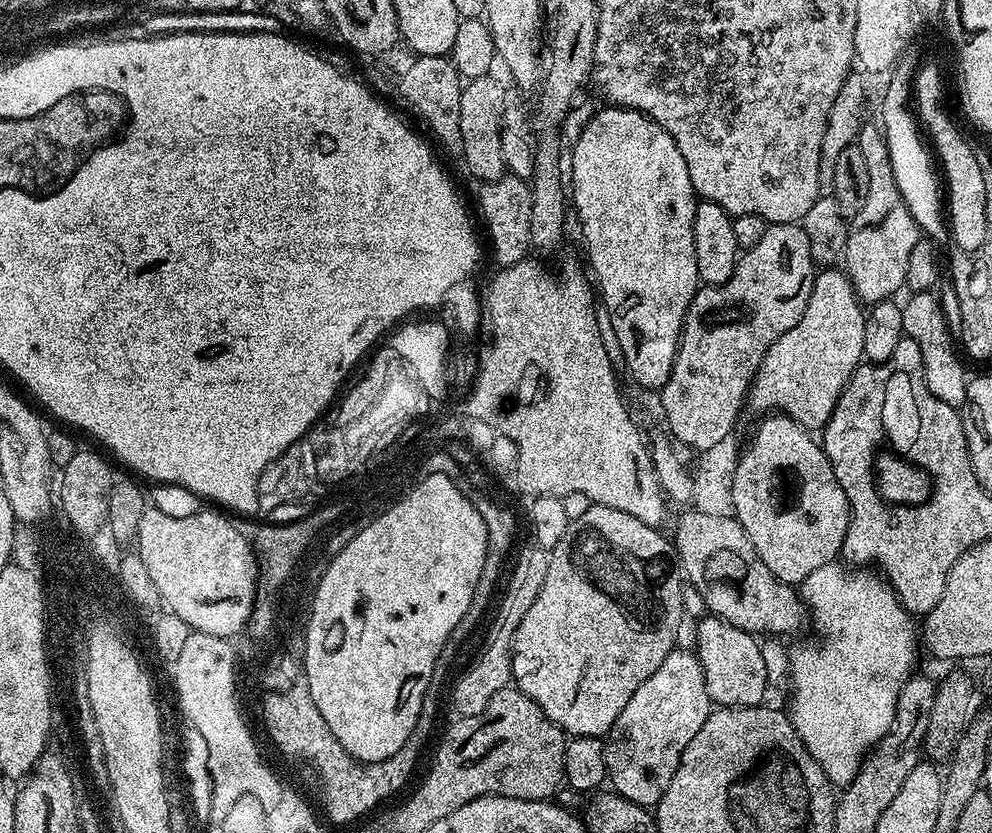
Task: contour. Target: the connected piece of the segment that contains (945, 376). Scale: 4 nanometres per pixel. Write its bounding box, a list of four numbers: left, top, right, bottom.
[903,290,970,410]

